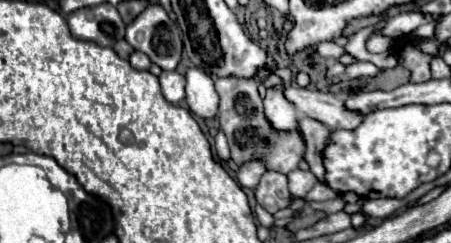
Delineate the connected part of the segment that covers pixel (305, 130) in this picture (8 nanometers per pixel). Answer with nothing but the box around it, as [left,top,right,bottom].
[298,117,330,183]

